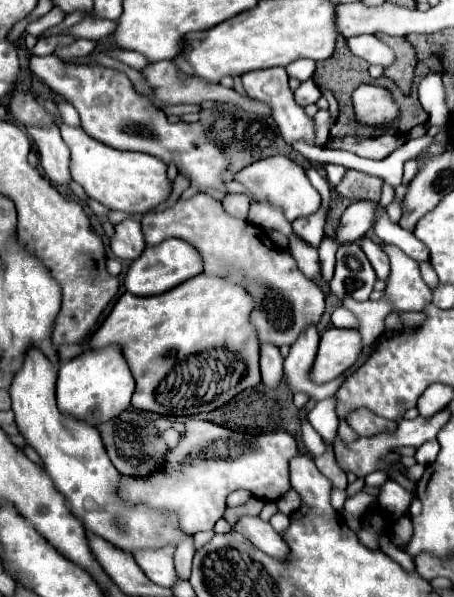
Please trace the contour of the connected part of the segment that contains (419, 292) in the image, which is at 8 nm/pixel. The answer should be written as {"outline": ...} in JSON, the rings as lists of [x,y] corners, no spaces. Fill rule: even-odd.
{"outline":[[[393,245],[381,247],[393,265],[393,275],[387,279],[383,299],[389,299],[389,303],[393,303],[393,313],[421,311],[427,303],[431,303],[431,289],[423,283],[417,261],[409,259],[401,249]]]}

